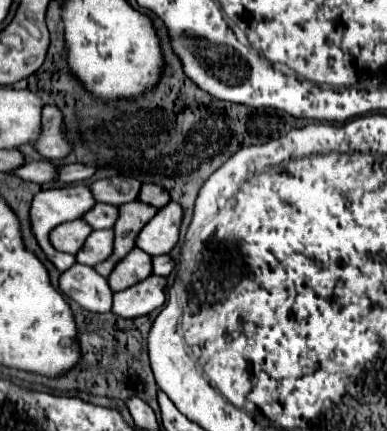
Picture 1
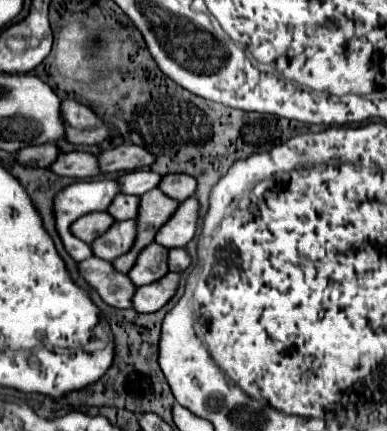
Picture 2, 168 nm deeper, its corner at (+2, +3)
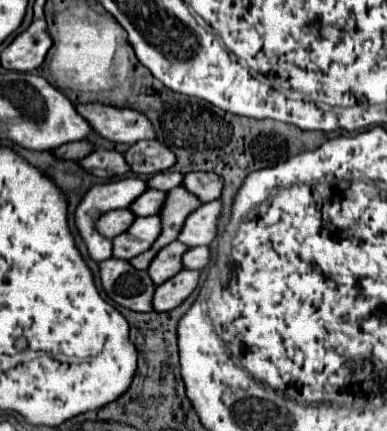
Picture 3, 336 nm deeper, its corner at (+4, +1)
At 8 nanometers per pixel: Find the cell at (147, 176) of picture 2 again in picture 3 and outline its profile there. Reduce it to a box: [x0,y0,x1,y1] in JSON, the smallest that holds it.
[146,172,184,192]

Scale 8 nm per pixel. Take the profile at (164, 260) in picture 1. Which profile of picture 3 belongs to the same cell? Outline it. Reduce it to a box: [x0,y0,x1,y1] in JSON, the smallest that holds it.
[182,246,210,270]

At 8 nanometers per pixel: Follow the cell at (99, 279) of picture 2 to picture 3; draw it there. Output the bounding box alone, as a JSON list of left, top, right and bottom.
[98,258,156,312]

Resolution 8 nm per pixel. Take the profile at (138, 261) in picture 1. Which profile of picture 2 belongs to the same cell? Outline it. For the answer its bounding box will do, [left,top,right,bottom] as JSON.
[128,242,168,286]

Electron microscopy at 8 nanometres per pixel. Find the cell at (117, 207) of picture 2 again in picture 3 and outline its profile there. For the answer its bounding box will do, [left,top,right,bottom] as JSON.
[130,190,166,216]

